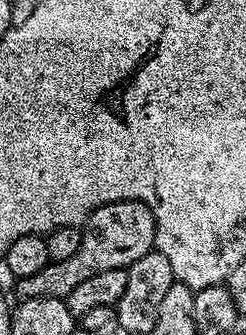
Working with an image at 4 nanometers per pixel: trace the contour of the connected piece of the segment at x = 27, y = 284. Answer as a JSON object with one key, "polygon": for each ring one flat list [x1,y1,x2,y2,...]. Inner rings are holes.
{"polygon":[[117,201,96,207,81,226,82,238,76,255,63,261,51,261,36,275,23,277,17,282,18,297,61,297,65,299,79,283,84,283,100,271,129,269,136,259,154,249,154,212,139,201]]}

